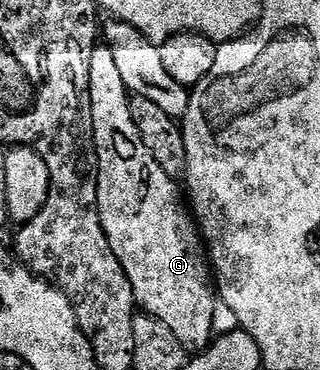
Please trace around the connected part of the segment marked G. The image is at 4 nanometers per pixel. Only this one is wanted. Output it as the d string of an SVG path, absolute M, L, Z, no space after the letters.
M110 45L95 46L92 53L91 107L95 125L95 147L99 157L98 212L110 237L110 243L113 244L115 253L122 258L124 269L132 281L134 298L141 306L142 303L146 306L143 308L149 314L164 321L164 325L168 325L168 329L172 329L172 333L176 333L176 337L182 340L183 344L205 345L215 334L216 291L212 286L212 263L208 258L208 247L200 234L191 208L184 202L183 192L181 195L174 184L175 176L162 168L162 162L155 157L154 150L138 128L127 76L123 75Z

